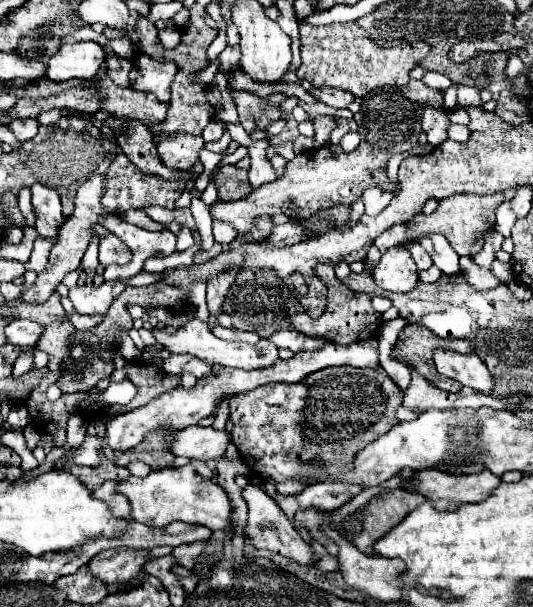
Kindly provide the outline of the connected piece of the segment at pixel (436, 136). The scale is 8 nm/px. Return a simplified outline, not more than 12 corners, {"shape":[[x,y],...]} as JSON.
{"shape":[[428,115],[422,129],[432,147],[448,139],[448,115]]}

